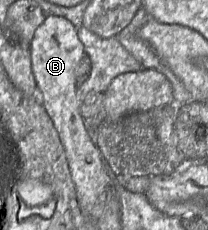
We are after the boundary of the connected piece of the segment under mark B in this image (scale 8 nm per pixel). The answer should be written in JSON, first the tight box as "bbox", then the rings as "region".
{"bbox":[29,16,154,213],"region":[[[47,16],[36,29],[29,52],[32,72],[38,88],[37,97],[59,134],[75,185],[77,202],[83,212],[91,213],[98,197],[110,184],[114,184],[116,178],[128,191],[146,192],[154,176],[115,177],[107,169],[98,147],[90,138],[87,123],[80,113],[81,101],[77,93],[76,69],[85,56],[77,27],[64,17]]]}

